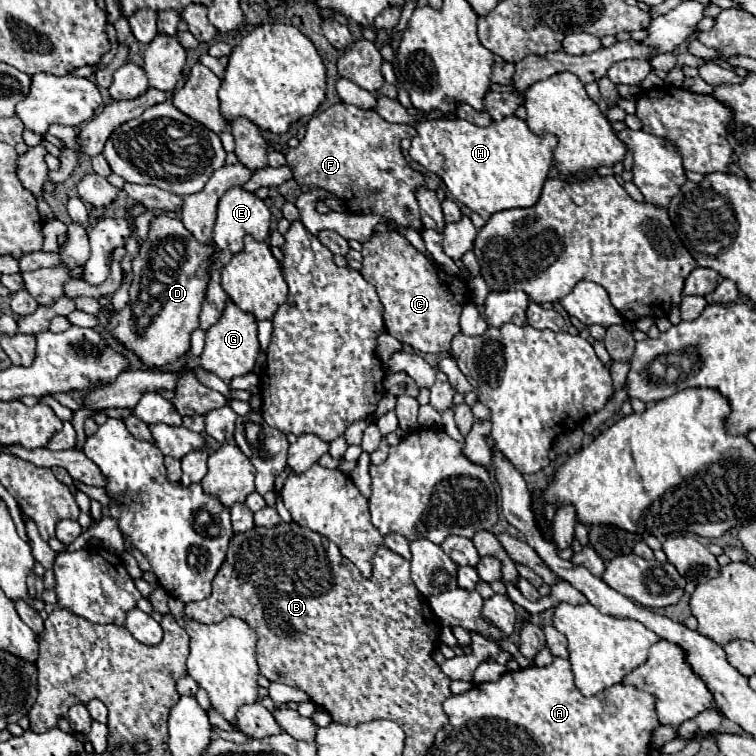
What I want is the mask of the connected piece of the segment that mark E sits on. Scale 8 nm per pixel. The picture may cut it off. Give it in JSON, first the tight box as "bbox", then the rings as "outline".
{"bbox":[213,187,271,253],"outline":[[[231,187],[229,191],[223,193],[223,197],[217,203],[217,219],[215,219],[215,225],[213,225],[213,241],[221,251],[229,249],[231,253],[239,253],[243,249],[245,235],[251,235],[253,239],[259,239],[259,241],[267,241],[269,219],[271,219],[271,213],[261,199],[257,199],[253,193],[249,193],[241,187]]]}

